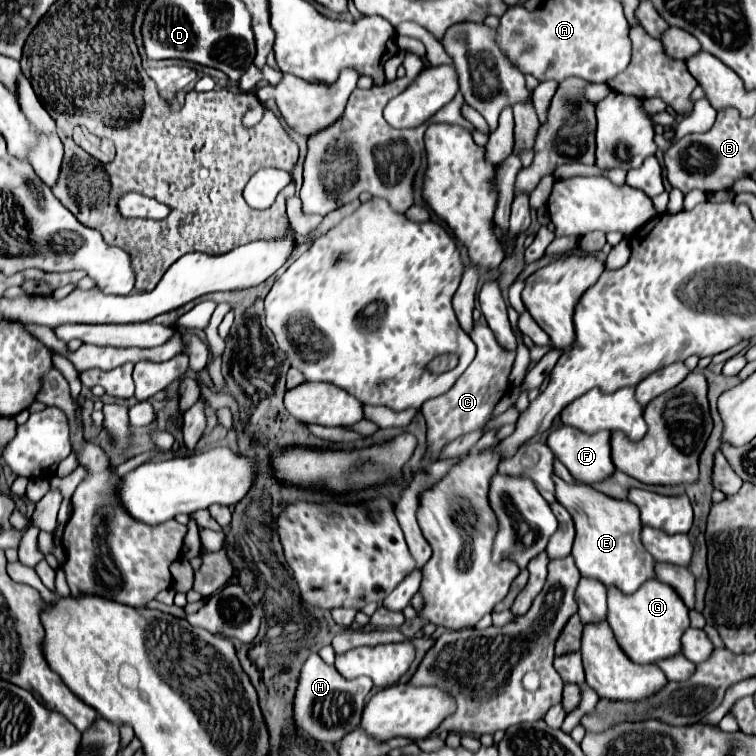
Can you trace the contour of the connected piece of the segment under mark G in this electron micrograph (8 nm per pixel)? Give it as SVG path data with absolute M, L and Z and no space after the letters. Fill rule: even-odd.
M654 580L630 596L620 594L620 590L608 590L608 624L632 662L656 664L682 654L682 636L690 628L690 618L680 596L668 584Z

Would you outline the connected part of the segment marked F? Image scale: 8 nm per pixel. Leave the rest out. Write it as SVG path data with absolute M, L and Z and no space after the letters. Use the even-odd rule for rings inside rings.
M560 426L556 430L548 432L548 442L546 442L556 458L570 470L574 478L578 478L584 484L592 484L598 480L604 480L614 472L612 460L610 460L610 434L600 432L600 434L580 434L580 430L570 428L570 426Z

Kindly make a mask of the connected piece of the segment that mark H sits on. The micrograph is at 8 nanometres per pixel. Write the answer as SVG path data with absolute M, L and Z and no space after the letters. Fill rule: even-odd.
M310 654L302 666L298 686L294 692L292 702L294 722L316 742L338 742L340 738L358 728L370 690L372 690L370 678L346 680L334 666L328 666L318 654Z

